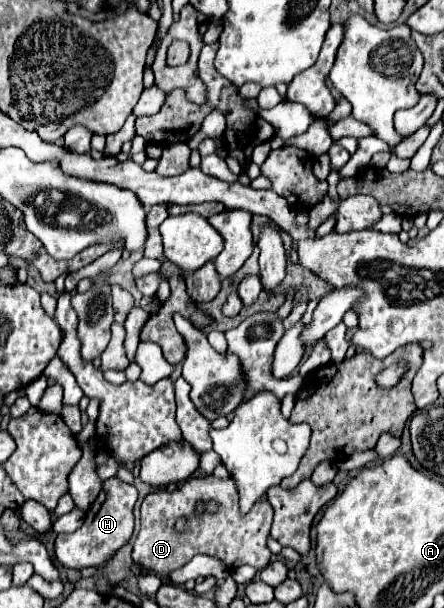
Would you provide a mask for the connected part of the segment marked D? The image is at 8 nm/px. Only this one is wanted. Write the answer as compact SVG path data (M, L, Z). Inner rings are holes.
M212 475L188 479L172 493L162 489L150 493L142 501L142 527L134 541L132 559L138 567L148 569L160 577L168 577L172 571L182 569L198 553L210 553L212 557L222 559L230 571L240 565L264 569L272 557L270 549L266 547L270 523L272 523L272 507L266 499L256 503L256 507L252 507L248 515L244 517L240 515L236 507L236 487L232 479L216 479ZM198 499L204 503L208 499L216 499L220 503L220 509L214 515L204 513L202 519L196 519L194 505ZM180 515L188 517L188 525L182 533L176 533L174 523Z

